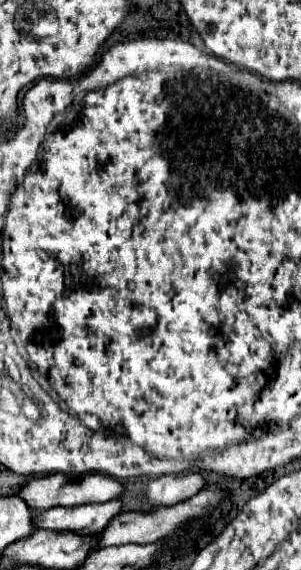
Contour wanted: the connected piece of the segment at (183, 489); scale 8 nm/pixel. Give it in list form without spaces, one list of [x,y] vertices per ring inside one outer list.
[[[200,472],[180,474],[180,476],[160,476],[148,480],[144,502],[150,506],[174,506],[198,494],[204,486],[204,478]]]

